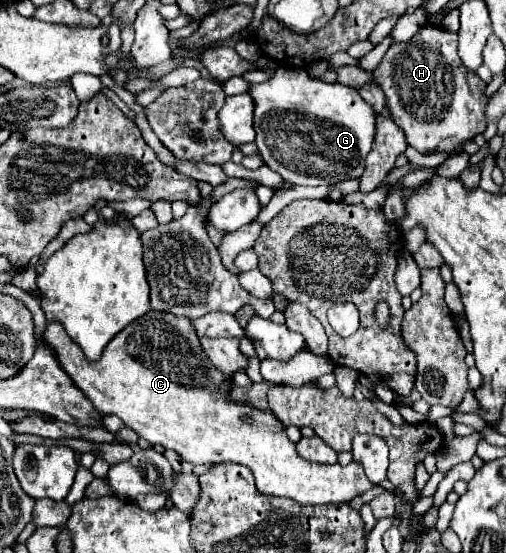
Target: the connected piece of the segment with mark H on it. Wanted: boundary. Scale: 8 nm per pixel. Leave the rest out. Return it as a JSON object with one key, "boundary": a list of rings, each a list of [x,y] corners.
{"boundary":[[[428,24],[408,42],[392,44],[374,70],[374,80],[386,94],[390,118],[404,130],[406,142],[422,154],[438,150],[454,154],[464,140],[486,130],[486,84],[462,66],[456,48],[456,34]]]}

